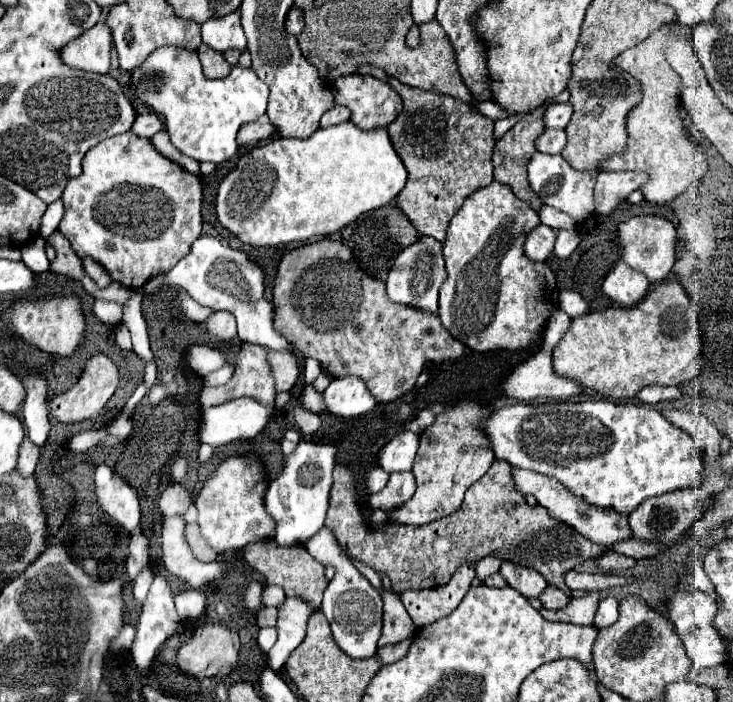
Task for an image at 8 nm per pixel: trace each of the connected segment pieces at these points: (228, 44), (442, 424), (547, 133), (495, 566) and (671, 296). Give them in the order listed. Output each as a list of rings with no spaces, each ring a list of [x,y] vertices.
[[[232,12],[224,18],[214,18],[214,20],[206,20],[202,26],[202,40],[204,44],[208,44],[210,48],[224,52],[228,48],[238,48],[244,50],[246,48],[246,36],[240,24],[240,12]]]
[[[470,400],[454,404],[446,412],[438,414],[436,422],[420,434],[420,446],[412,466],[418,486],[416,494],[412,500],[390,514],[390,522],[420,526],[438,518],[446,518],[460,508],[468,486],[480,480],[494,462],[494,452],[490,450],[488,440],[474,426],[478,418],[486,418],[488,414],[488,408]]]
[[[544,130],[538,138],[536,138],[536,150],[542,154],[560,154],[562,148],[566,146],[566,134],[564,130]]]
[[[488,554],[488,558],[482,558],[482,562],[476,564],[476,576],[478,576],[480,580],[488,578],[490,574],[494,574],[494,572],[500,570],[500,562],[502,562],[502,560],[498,558],[498,554]]]
[[[680,282],[660,284],[636,306],[606,308],[602,312],[590,312],[574,318],[564,338],[556,344],[552,362],[558,376],[566,376],[586,390],[594,390],[600,396],[610,396],[616,400],[632,400],[638,390],[650,384],[678,386],[686,380],[692,380],[702,368],[702,342],[696,330],[696,308],[686,290],[682,290]]]

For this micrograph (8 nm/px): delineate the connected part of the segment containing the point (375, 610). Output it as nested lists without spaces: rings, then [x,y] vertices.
[[[328,528],[318,530],[306,544],[306,550],[320,562],[330,564],[336,568],[336,576],[330,580],[328,588],[324,590],[324,600],[320,610],[328,618],[332,626],[332,636],[340,650],[356,660],[364,660],[376,654],[376,642],[382,632],[382,598],[378,590],[352,566],[352,562],[340,550],[334,534]]]

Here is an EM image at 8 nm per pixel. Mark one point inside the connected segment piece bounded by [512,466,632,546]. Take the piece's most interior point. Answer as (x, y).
(606, 527)

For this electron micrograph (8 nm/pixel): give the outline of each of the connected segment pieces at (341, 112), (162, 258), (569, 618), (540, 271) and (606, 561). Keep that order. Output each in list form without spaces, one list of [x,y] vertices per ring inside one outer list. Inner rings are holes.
[[[332,106],[320,120],[320,126],[322,128],[328,128],[328,126],[334,126],[334,124],[340,124],[340,122],[346,122],[350,120],[350,110],[346,106]]]
[[[132,132],[106,138],[86,152],[82,168],[84,172],[64,188],[64,218],[58,226],[80,258],[90,256],[108,270],[112,280],[120,282],[128,290],[138,290],[152,276],[172,270],[190,252],[192,242],[202,232],[200,180],[176,162],[164,158],[148,138],[138,138]]]
[[[588,592],[582,598],[572,598],[568,602],[568,606],[562,608],[562,610],[546,610],[546,608],[542,608],[540,614],[546,620],[552,620],[552,622],[558,620],[558,622],[570,622],[570,624],[580,624],[580,626],[582,624],[592,624],[596,608],[598,608],[598,602],[600,602],[598,592],[596,594]]]
[[[492,182],[490,186],[476,190],[464,206],[454,214],[446,240],[444,240],[444,262],[448,278],[440,288],[440,320],[442,326],[462,344],[466,344],[474,352],[490,352],[490,350],[530,350],[542,348],[542,332],[546,322],[558,310],[558,286],[554,272],[546,262],[534,262],[524,254],[524,238],[526,234],[540,224],[538,214],[522,200],[514,196],[500,182]]]
[[[604,554],[602,558],[596,558],[594,564],[602,570],[602,572],[612,572],[612,570],[628,570],[636,564],[634,558],[622,556],[622,554]]]

